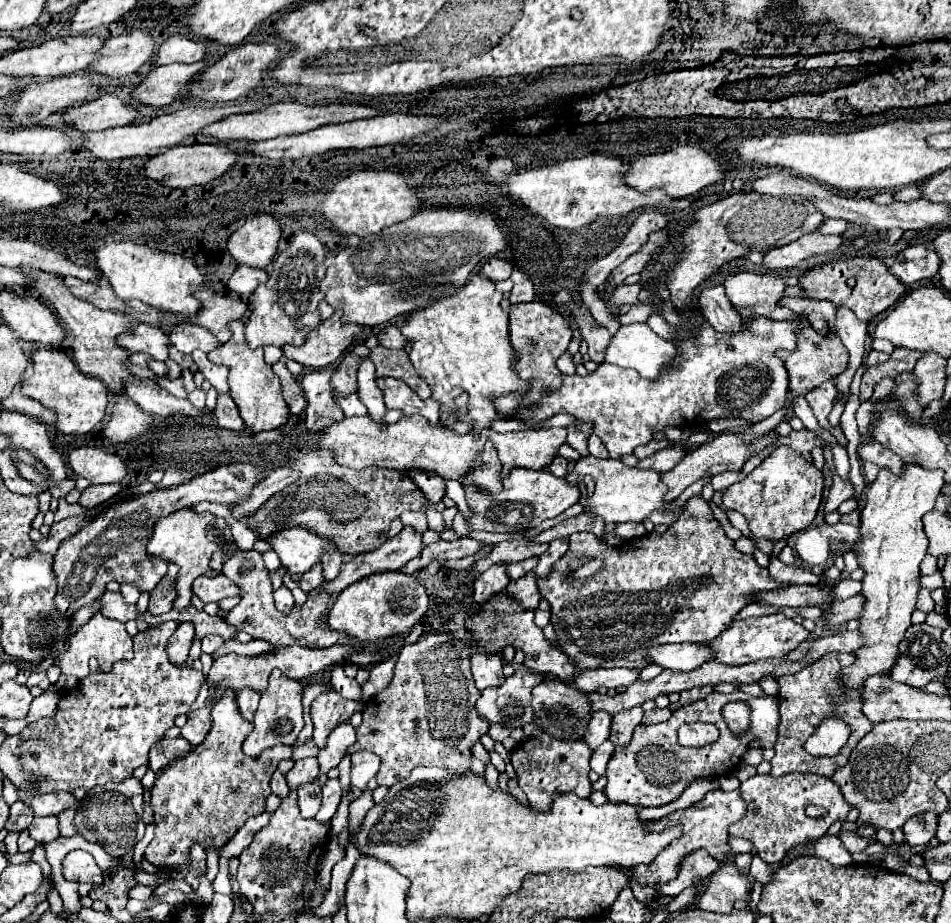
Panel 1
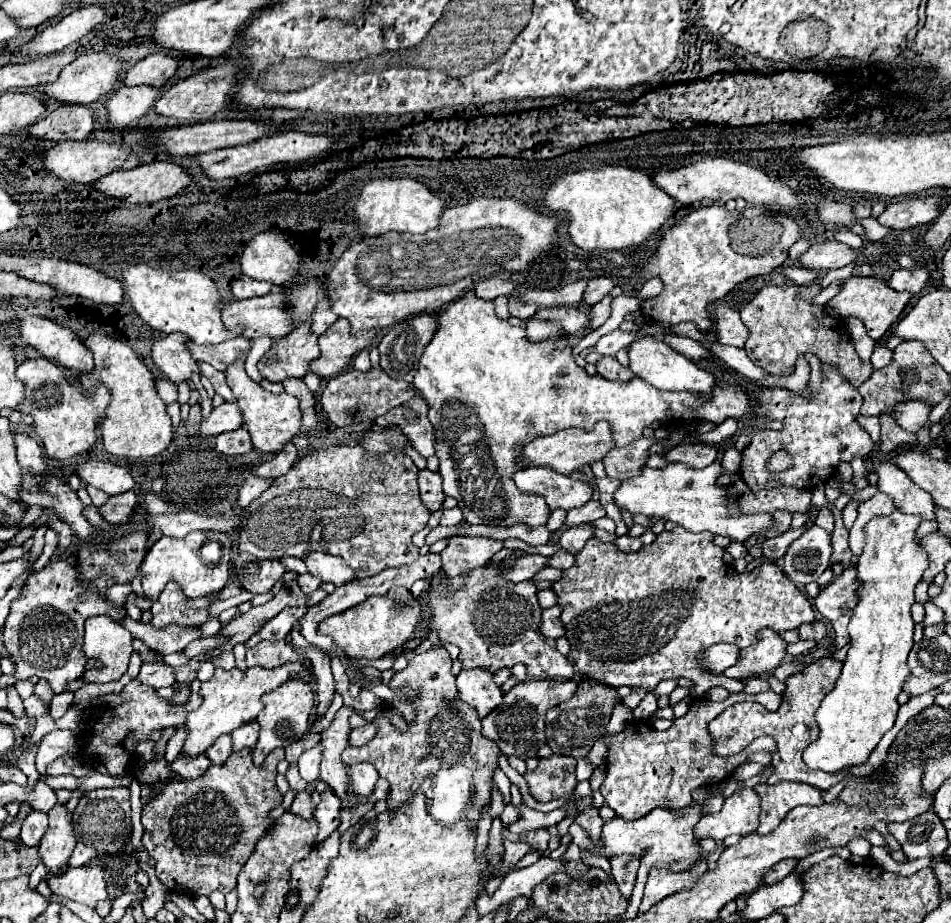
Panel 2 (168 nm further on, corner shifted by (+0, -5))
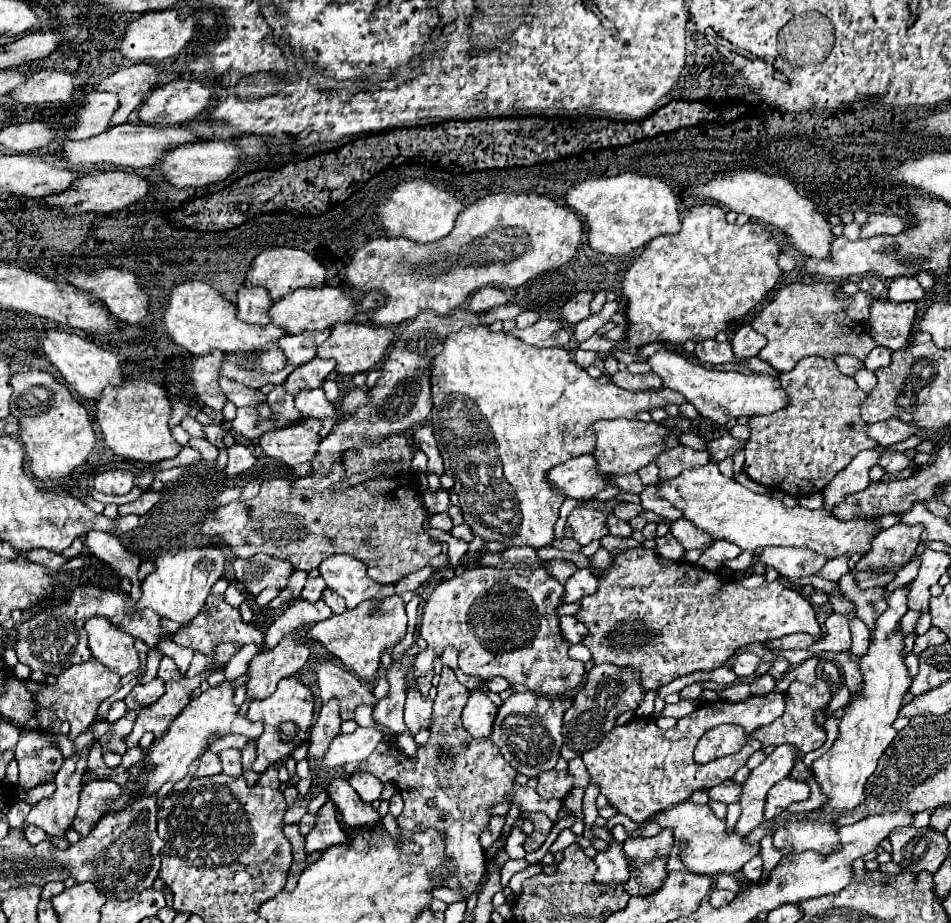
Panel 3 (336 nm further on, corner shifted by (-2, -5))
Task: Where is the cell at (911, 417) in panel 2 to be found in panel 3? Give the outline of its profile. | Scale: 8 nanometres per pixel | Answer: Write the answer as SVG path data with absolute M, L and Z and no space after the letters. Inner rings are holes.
M887 418L883 422L875 422L875 424L867 424L867 436L871 436L873 440L877 440L881 446L891 446L897 442L907 440L913 434L919 434L921 428L915 424L903 424L901 420Z

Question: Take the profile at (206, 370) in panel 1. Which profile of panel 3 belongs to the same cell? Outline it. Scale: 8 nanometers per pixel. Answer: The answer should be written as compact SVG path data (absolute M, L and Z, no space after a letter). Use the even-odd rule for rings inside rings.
M225 376L219 378L219 386L225 392L227 400L231 400L235 406L255 406L257 402L265 400L265 396L259 390L247 388L245 384L239 384L239 382L229 380Z

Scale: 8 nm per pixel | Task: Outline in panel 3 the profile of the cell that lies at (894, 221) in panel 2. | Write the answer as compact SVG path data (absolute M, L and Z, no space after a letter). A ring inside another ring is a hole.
M871 214L867 224L861 226L861 238L871 238L871 236L897 236L901 232L905 232L909 228L909 224L895 216L895 214Z

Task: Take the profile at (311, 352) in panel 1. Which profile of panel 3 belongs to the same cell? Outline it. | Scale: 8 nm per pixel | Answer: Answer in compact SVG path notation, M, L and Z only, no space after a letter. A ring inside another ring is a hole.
M335 324L331 336L317 348L317 356L321 358L335 358L337 366L335 372L339 376L353 376L357 372L369 372L379 360L385 356L385 348L389 346L393 332L383 326L371 324Z

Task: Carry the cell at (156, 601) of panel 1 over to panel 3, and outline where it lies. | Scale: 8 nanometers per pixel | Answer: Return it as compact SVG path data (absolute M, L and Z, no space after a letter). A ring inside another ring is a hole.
M219 594L219 602L217 602L217 600L209 600L209 602L205 604L203 612L201 612L195 620L191 620L187 626L181 626L177 632L173 632L171 640L173 640L175 644L179 644L179 646L189 646L189 648L193 648L193 650L197 650L197 652L203 652L205 656L211 656L211 654L213 654L213 648L215 648L217 644L221 644L221 642L227 642L227 640L231 640L231 642L235 642L235 644L239 644L239 646L249 644L249 642L263 644L263 632L257 630L253 624L243 622L239 610L233 608L233 606L229 606L229 604L225 602L223 594Z

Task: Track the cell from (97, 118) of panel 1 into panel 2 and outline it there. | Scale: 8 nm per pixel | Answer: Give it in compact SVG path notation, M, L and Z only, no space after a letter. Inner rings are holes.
M63 104L31 128L27 128L27 138L31 140L49 140L49 142L63 142L63 140L87 140L93 132L95 120L93 110L81 104Z

